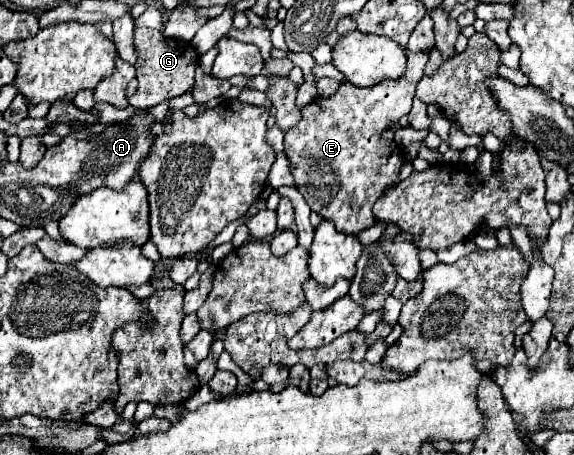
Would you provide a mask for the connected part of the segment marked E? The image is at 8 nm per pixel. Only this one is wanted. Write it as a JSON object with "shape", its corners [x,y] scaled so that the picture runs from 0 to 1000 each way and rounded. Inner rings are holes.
{"shape":[[[713,114],[709,154],[688,180],[664,180],[646,193],[622,193],[594,185],[577,215],[552,215],[535,229],[524,268],[497,290],[497,338],[507,356],[517,413],[542,462],[577,484],[591,510],[622,514],[653,492],[646,466],[653,440],[667,426],[671,409],[692,400],[702,365],[702,338],[688,312],[664,308],[664,290],[678,268],[692,268],[713,251],[723,189],[740,158],[747,114]]]}

